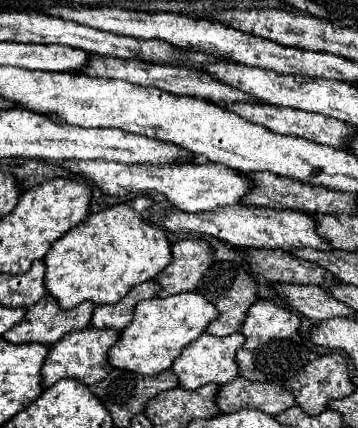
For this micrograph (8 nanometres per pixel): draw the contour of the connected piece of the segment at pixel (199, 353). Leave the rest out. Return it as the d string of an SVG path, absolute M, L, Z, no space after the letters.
M234 333L234 335L228 335L228 337L218 337L218 335L200 335L196 341L192 341L188 345L188 349L182 351L180 359L176 359L176 363L172 365L172 369L176 371L178 375L178 381L180 381L180 387L184 389L198 389L206 383L218 383L218 385L224 385L232 379L238 377L238 365L236 365L236 351L244 345L246 337L244 333Z

